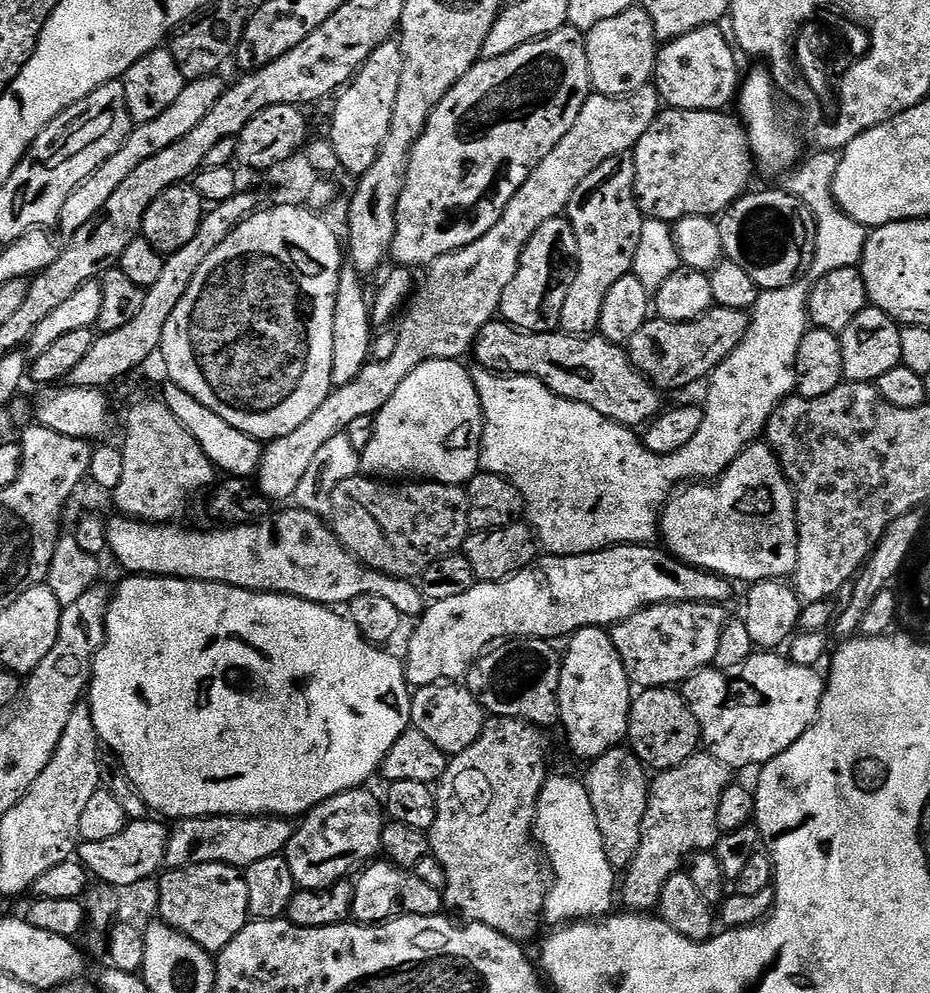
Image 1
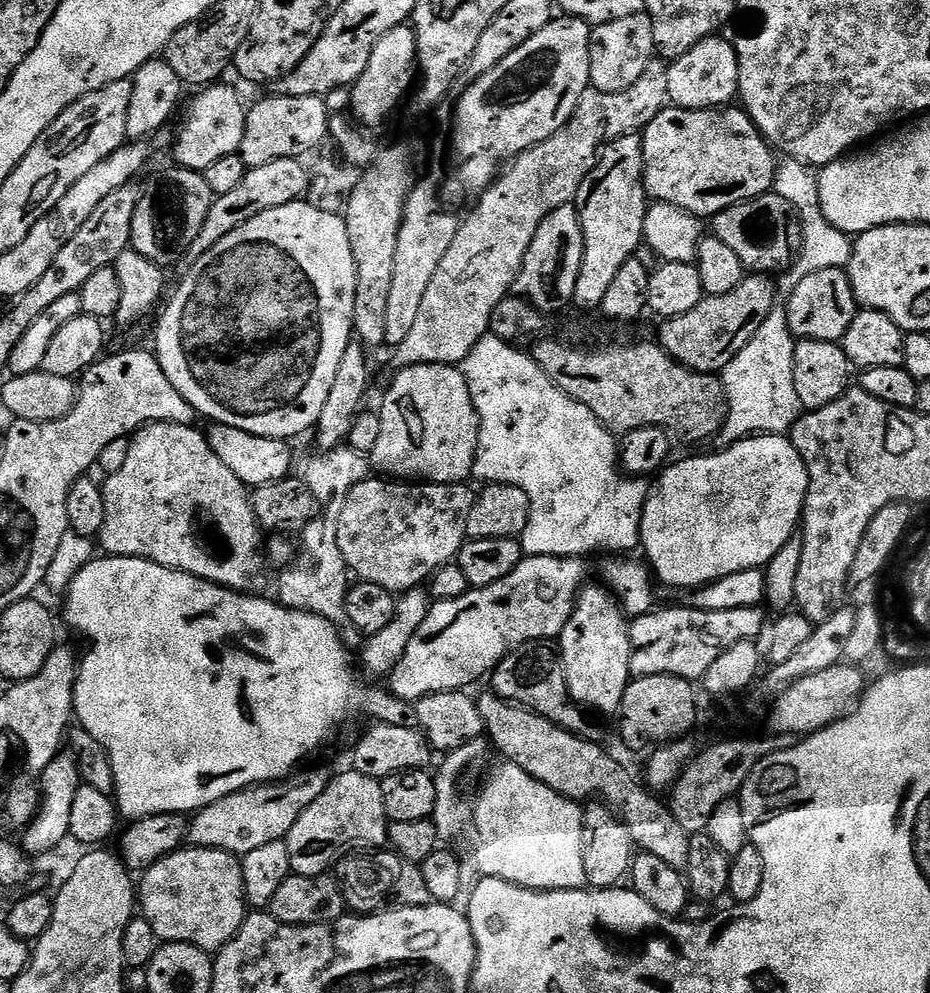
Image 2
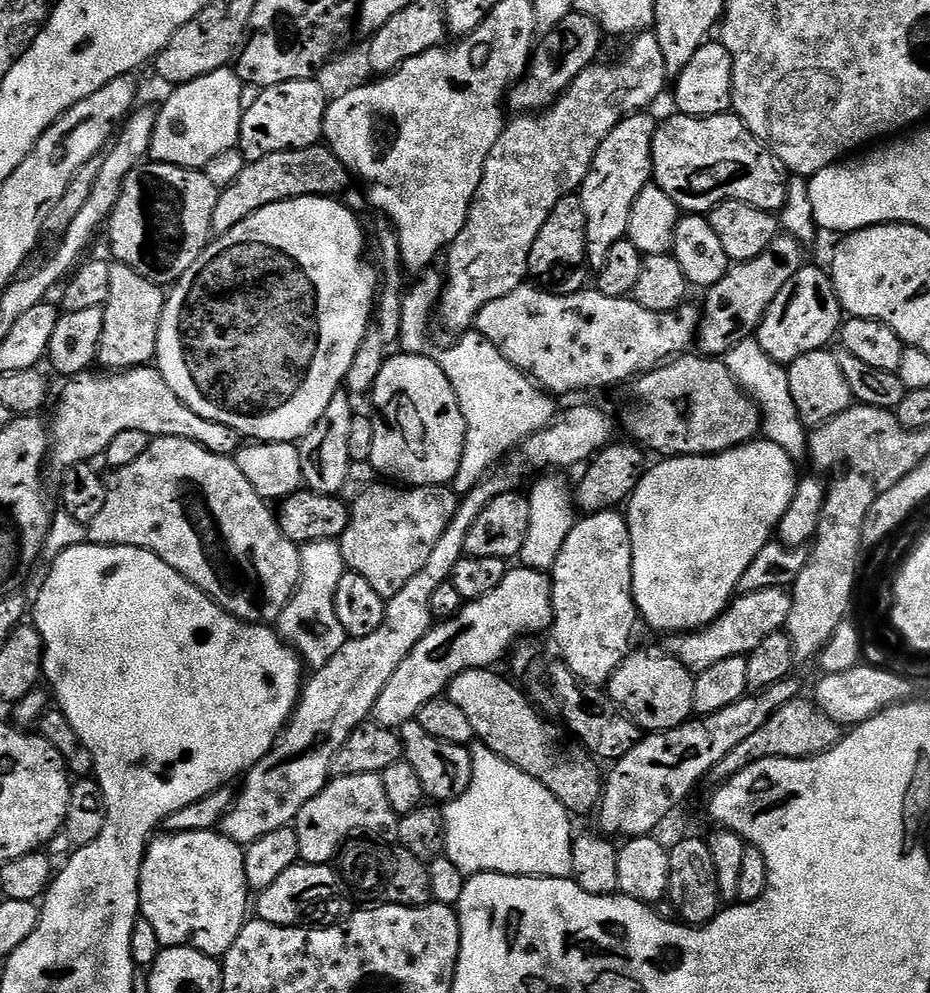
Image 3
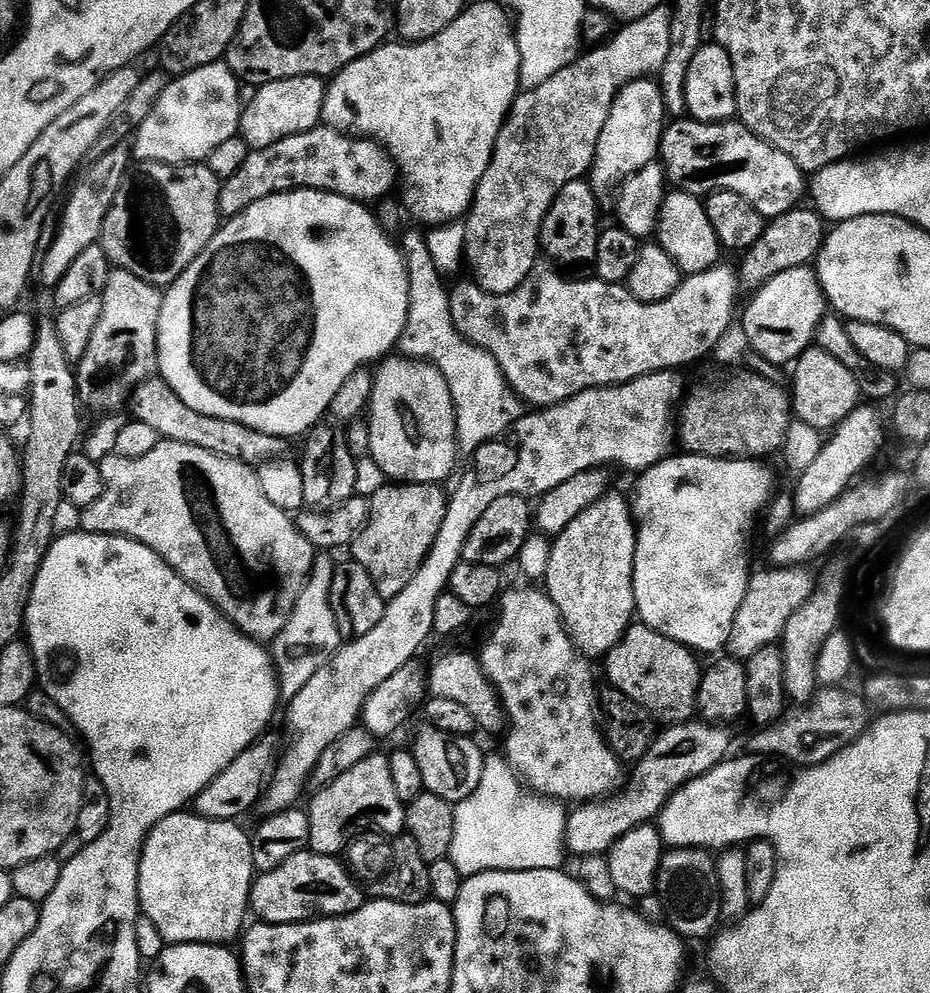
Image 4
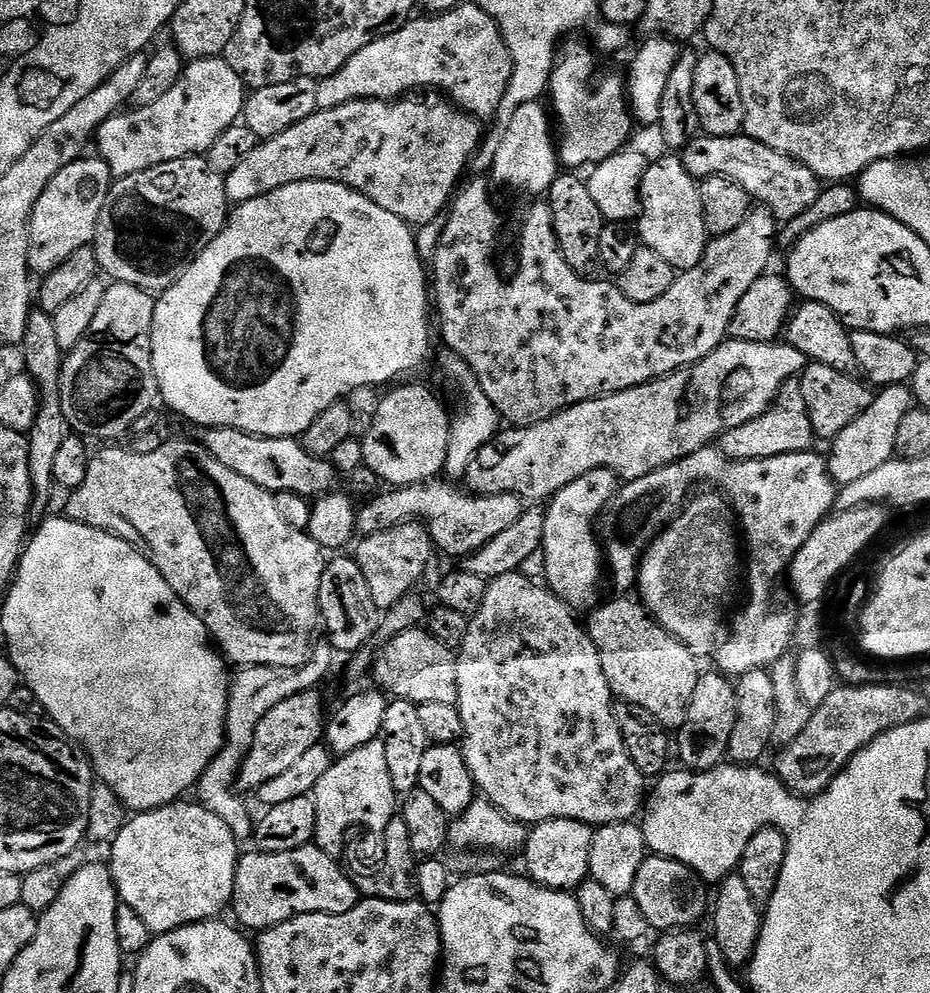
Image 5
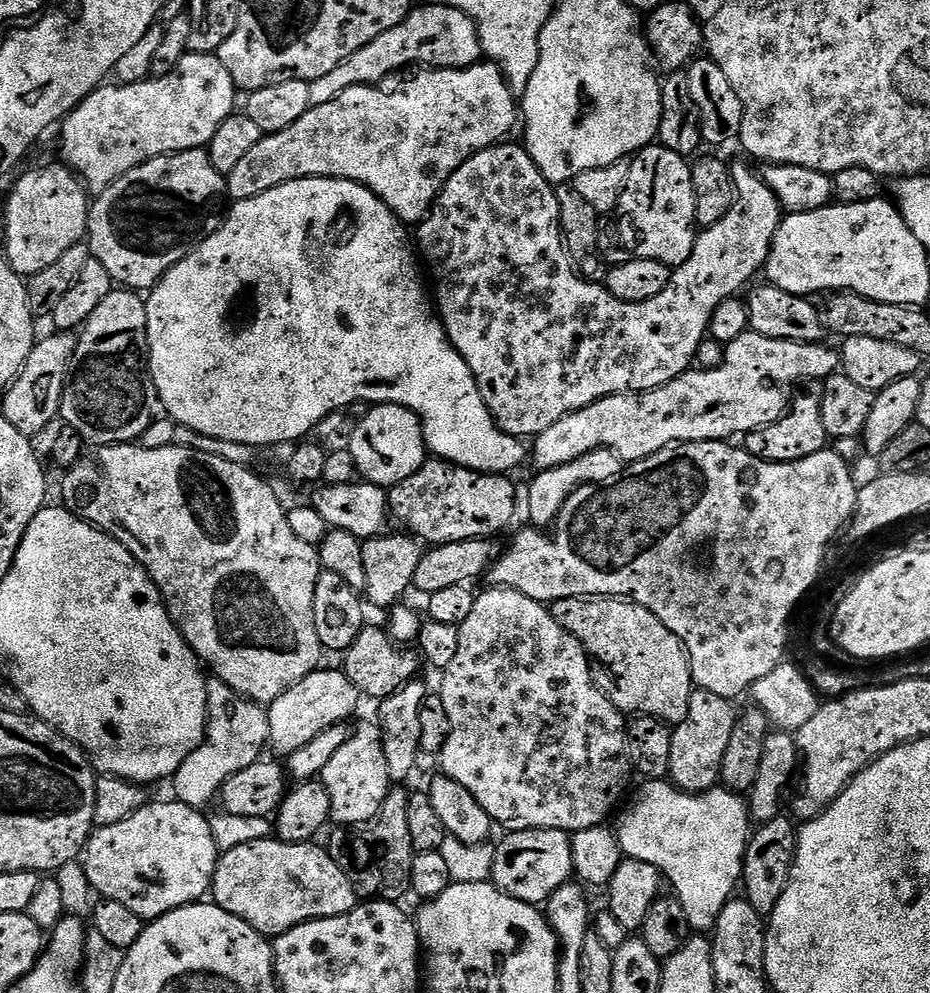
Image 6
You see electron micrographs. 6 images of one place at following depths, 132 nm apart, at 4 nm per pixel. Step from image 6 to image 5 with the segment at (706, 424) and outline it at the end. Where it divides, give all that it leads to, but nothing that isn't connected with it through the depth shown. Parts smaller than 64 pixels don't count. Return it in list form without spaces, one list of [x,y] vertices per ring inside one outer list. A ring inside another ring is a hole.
[[[725,339],[706,358],[660,380],[639,384],[613,396],[587,400],[570,406],[550,418],[525,428],[509,427],[497,432],[470,462],[463,483],[469,493],[477,496],[497,496],[512,492],[525,502],[547,502],[574,478],[590,474],[590,470],[605,468],[616,473],[621,481],[637,480],[662,466],[670,466],[698,450],[709,447],[724,432],[734,430],[762,415],[780,395],[787,380],[799,377],[804,371],[804,356],[787,342],[746,342]]]

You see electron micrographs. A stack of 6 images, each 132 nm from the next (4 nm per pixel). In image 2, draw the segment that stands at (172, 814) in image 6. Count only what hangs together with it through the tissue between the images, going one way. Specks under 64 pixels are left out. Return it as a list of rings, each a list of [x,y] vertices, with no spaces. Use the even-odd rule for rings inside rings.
[[[184,846],[159,860],[141,880],[138,908],[161,941],[219,950],[244,925],[246,901],[240,860],[228,852]]]

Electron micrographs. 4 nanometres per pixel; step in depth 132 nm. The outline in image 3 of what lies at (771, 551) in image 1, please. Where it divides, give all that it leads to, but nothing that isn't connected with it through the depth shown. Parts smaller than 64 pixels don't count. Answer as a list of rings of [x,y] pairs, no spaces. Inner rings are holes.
[[[766,438],[750,440],[746,444],[740,444],[731,448],[728,452],[717,452],[714,456],[674,456],[661,459],[645,471],[644,476],[638,482],[631,496],[626,501],[626,519],[630,530],[630,542],[632,543],[632,593],[636,599],[636,611],[639,619],[644,620],[656,632],[663,634],[683,634],[695,632],[705,628],[707,624],[715,622],[719,613],[723,612],[732,603],[740,587],[742,574],[758,558],[758,550],[766,546],[773,539],[774,533],[779,529],[786,510],[790,510],[790,502],[794,502],[794,494],[798,483],[796,476],[797,461],[792,459],[782,446],[770,442]]]

